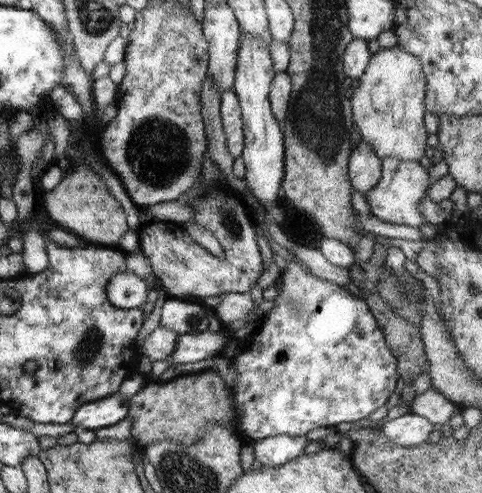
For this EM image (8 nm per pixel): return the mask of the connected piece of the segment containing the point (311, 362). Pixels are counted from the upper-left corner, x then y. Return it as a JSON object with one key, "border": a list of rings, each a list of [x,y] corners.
{"border":[[[295,260],[289,262],[287,268],[276,271],[276,275],[279,277],[277,281],[279,281],[280,285],[275,288],[279,289],[280,292],[273,299],[275,308],[271,309],[270,314],[258,320],[257,329],[243,342],[240,356],[235,358],[235,361],[232,360],[239,372],[239,378],[237,378],[235,385],[229,386],[229,391],[232,391],[234,401],[233,409],[235,409],[235,419],[237,419],[237,430],[246,441],[251,442],[277,435],[305,436],[309,431],[317,427],[336,427],[340,423],[353,423],[368,418],[370,413],[387,403],[395,392],[399,377],[397,358],[387,347],[383,332],[369,306],[359,296],[352,295],[349,290],[345,290],[343,286],[330,281],[323,281],[311,272],[305,272]]]}

